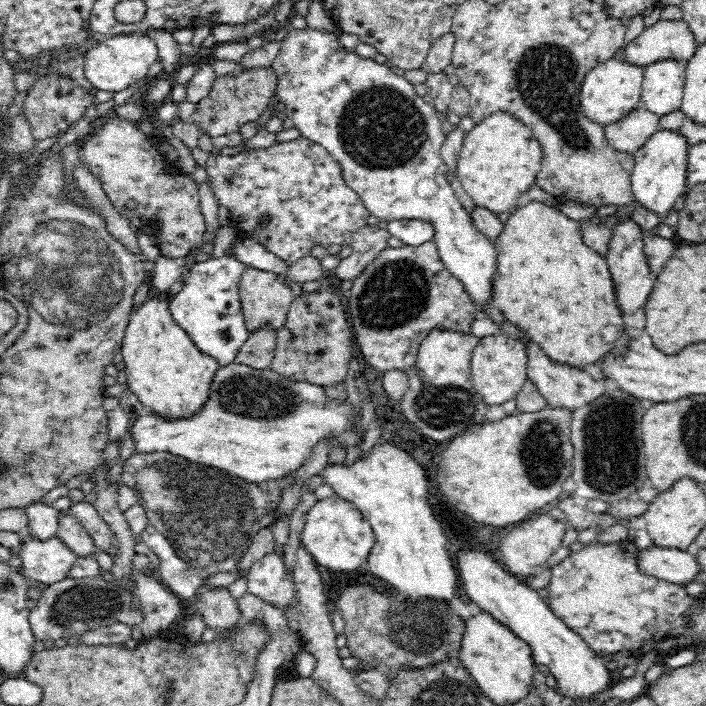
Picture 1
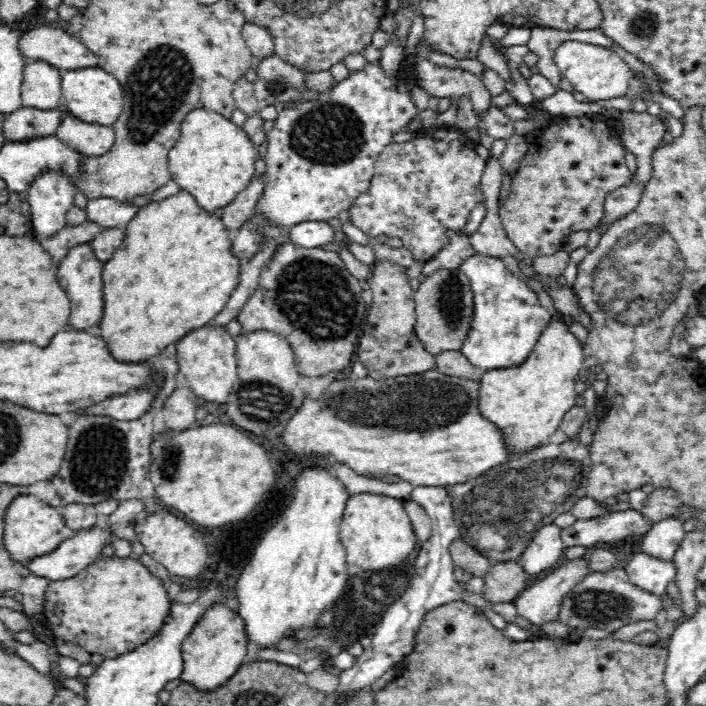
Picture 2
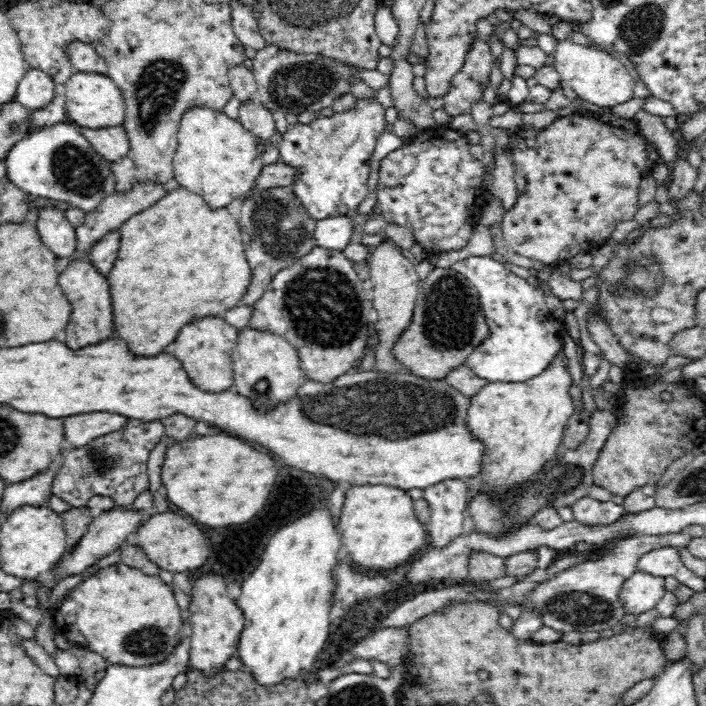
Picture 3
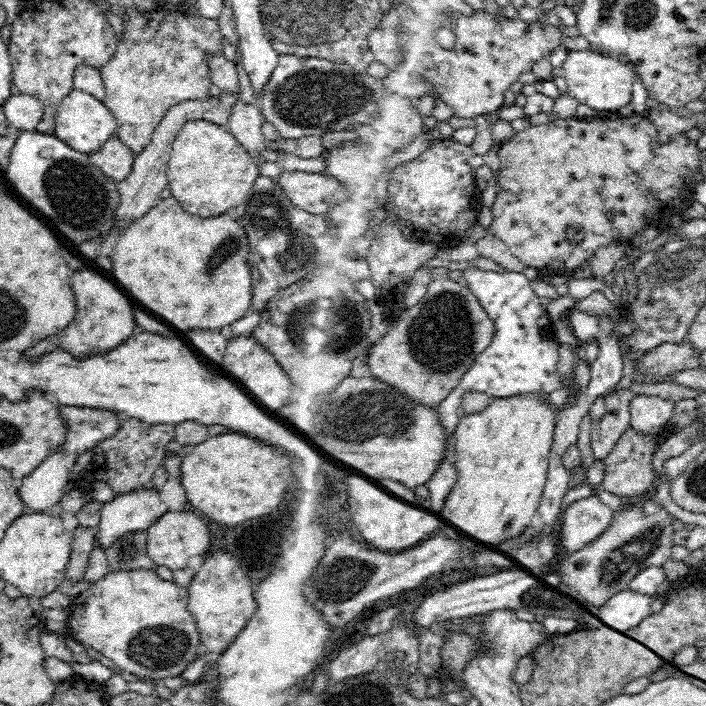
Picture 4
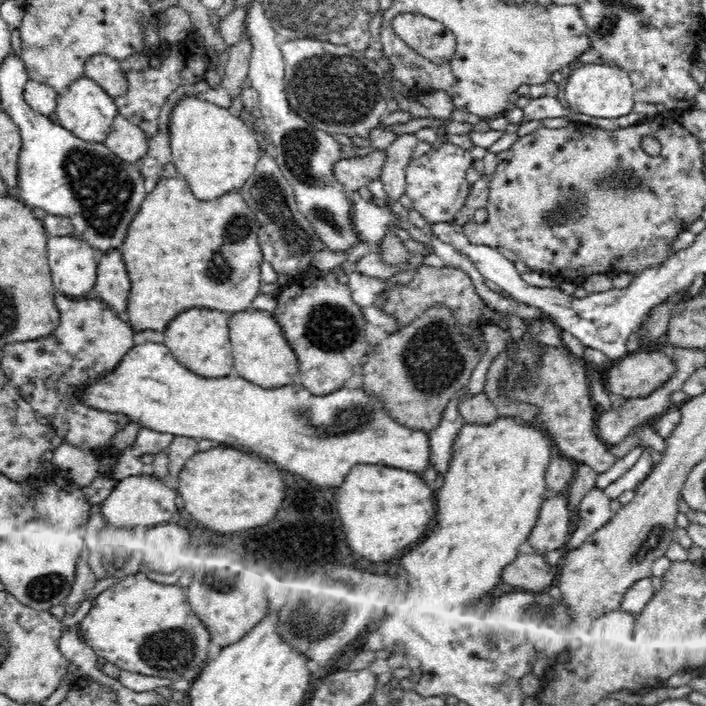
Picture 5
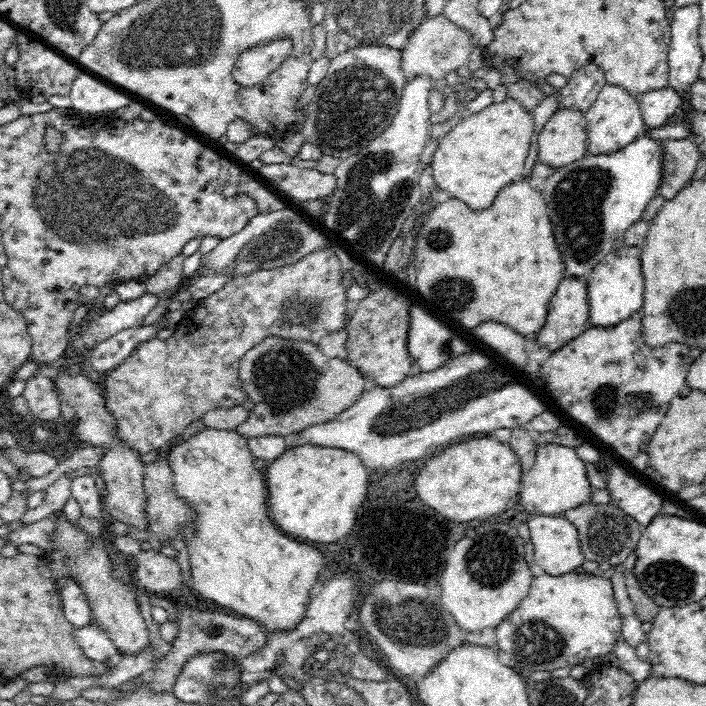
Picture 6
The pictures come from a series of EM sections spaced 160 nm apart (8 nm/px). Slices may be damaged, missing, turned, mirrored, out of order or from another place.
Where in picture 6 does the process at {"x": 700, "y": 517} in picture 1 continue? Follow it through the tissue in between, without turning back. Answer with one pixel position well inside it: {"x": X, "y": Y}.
{"x": 678, "y": 562}

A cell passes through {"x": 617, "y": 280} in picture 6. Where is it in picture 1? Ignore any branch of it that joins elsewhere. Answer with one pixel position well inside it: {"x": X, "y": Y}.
{"x": 658, "y": 177}

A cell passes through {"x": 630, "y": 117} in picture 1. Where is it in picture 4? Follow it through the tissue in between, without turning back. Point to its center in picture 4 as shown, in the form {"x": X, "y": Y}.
{"x": 115, "y": 160}

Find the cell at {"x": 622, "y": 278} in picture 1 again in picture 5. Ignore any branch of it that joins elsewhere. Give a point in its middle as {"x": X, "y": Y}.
{"x": 91, "y": 341}

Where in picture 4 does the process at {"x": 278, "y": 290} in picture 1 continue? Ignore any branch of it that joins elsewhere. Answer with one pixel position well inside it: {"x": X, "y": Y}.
{"x": 428, "y": 349}

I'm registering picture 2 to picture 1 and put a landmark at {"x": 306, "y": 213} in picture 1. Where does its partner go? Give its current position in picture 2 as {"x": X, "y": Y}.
{"x": 399, "y": 213}

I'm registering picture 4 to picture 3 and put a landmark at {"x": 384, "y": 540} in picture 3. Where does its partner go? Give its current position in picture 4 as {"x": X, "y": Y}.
{"x": 394, "y": 524}

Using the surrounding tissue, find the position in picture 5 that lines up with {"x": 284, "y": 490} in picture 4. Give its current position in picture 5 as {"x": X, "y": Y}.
{"x": 269, "y": 497}

